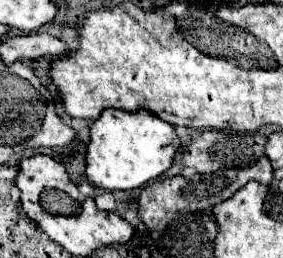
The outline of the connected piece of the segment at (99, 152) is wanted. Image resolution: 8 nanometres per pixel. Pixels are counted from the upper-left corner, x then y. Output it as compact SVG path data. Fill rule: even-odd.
M116 111L100 113L100 119L90 125L90 143L86 147L86 179L100 189L128 191L146 185L150 179L162 175L174 161L180 149L178 135L172 125L164 123L148 111Z

